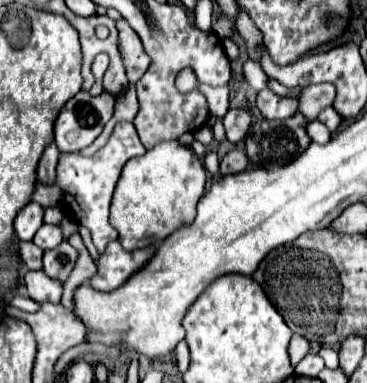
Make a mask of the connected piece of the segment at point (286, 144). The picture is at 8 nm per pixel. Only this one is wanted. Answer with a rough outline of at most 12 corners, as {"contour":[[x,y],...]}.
{"contour":[[306,119],[252,123],[246,155],[274,169],[300,157],[310,139]]}

